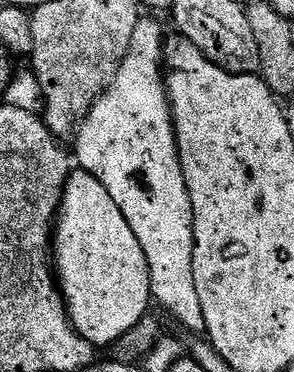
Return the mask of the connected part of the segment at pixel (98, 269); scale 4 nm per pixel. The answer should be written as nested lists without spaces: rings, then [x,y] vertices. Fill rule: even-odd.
[[[70,171],[55,217],[51,256],[69,320],[87,343],[112,345],[150,311],[149,267],[143,246],[99,178]]]

